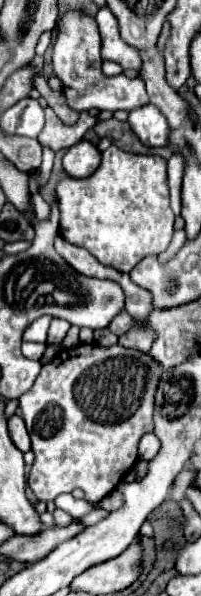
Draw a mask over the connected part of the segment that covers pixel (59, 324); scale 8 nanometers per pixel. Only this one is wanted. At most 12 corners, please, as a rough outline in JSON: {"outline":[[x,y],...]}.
{"outline":[[52,319],[48,345],[60,343],[66,337],[70,323]]}

